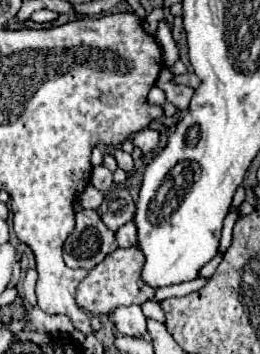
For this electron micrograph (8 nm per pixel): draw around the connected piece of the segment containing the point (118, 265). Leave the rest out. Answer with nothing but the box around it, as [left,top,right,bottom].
[76,245,156,315]

